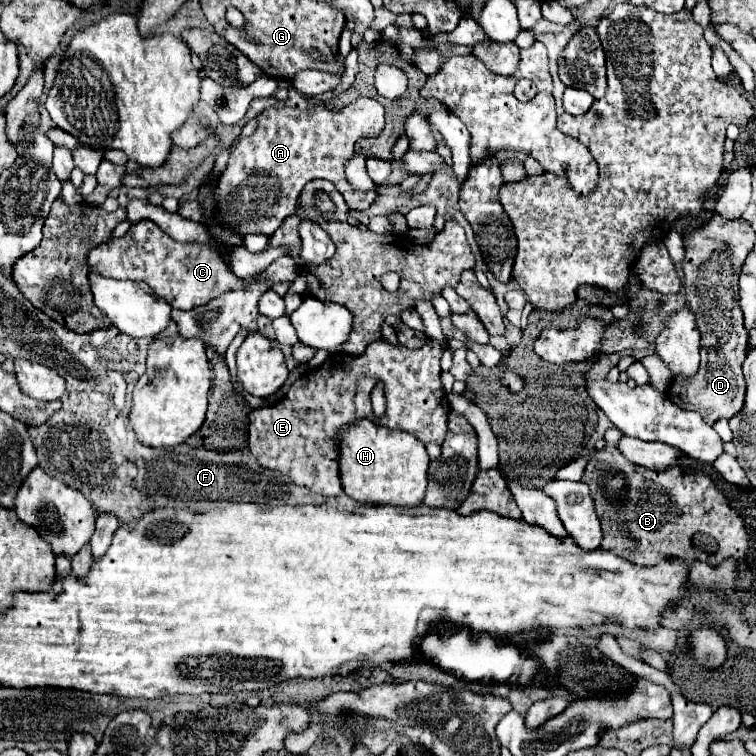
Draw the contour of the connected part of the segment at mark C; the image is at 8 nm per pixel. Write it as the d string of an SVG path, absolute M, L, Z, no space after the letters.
M141 220L129 228L121 238L113 238L93 248L87 256L89 272L115 278L145 282L157 296L165 298L171 308L191 310L202 306L222 293L244 285L244 279L235 276L213 248L201 244L181 244L169 238L155 222Z

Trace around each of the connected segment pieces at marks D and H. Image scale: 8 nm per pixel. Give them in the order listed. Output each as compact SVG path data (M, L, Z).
M713 216L705 226L685 236L685 290L701 332L701 366L693 380L673 380L667 396L679 408L699 412L707 424L735 416L745 398L741 366L747 356L747 332L739 308L737 284L741 266L753 244L755 232L747 220L727 220L723 216Z
M359 420L343 432L341 438L341 482L343 492L357 502L419 506L427 488L429 456L425 444L415 436L399 430L389 430L369 420Z

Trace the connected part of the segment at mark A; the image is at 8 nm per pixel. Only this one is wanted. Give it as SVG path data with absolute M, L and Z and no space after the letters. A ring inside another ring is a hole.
M359 98L341 112L329 112L321 106L311 112L301 112L289 106L261 112L257 130L247 138L239 138L231 146L227 168L219 176L219 184L213 188L217 206L215 220L241 236L273 236L281 222L295 212L301 188L313 178L331 180L351 210L369 208L375 200L375 192L351 188L345 176L345 164L355 154L355 142L361 136L379 136L383 126L385 108L373 98Z

